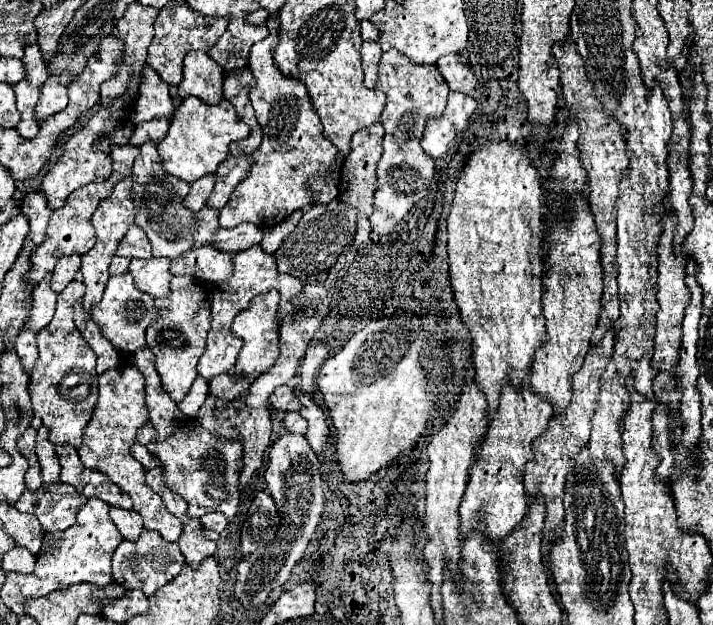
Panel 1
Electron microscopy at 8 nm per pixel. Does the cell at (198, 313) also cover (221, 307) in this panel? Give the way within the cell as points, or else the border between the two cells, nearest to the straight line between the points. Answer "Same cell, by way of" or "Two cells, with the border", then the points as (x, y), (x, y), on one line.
Two cells, with the border (198, 376), (197, 365), (199, 359), (203, 356), (203, 353), (205, 352), (207, 335), (210, 329), (210, 291)

